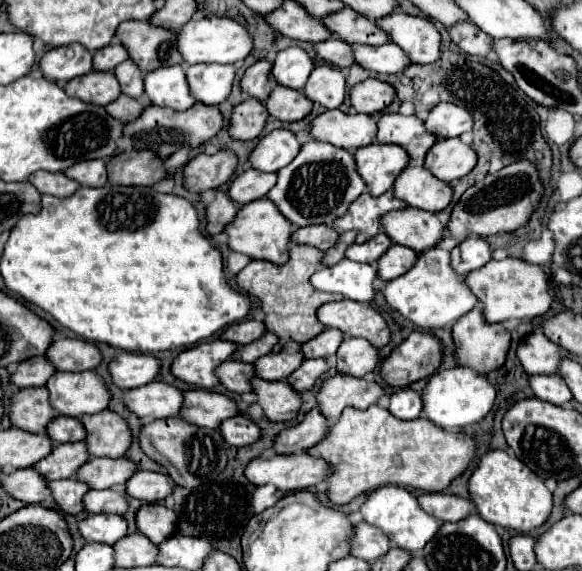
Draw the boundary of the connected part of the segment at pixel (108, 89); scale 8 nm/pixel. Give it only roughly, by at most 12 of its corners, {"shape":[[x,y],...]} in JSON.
{"shape":[[91,71],[65,85],[71,97],[109,105],[121,95],[113,71]]}

